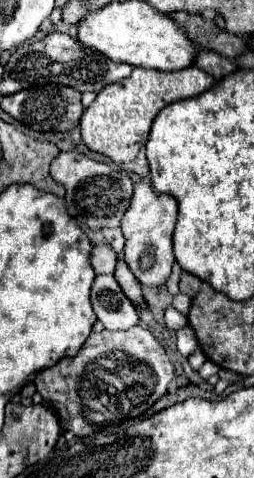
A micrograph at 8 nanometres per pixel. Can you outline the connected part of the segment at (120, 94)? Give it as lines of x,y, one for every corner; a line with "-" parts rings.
185,67
173,73
163,73
155,69
133,69
133,73
117,83
107,85
97,99
85,109
81,117
81,137
83,143
101,155
107,155
119,167
137,173
139,177
149,175
149,163
145,159
145,143
149,137
149,129
157,113
181,99
195,97
215,85
215,79
207,75
199,67

